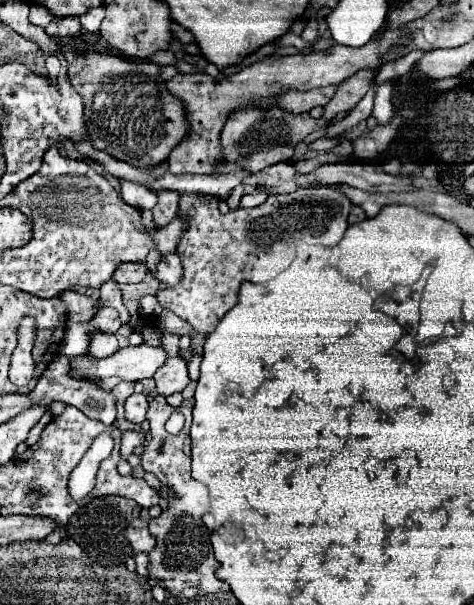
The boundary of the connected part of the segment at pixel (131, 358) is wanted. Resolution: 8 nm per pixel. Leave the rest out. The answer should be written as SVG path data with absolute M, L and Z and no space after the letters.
M144 343L138 347L124 347L108 359L90 359L86 355L78 355L72 359L72 369L76 369L76 379L90 379L108 391L108 389L114 389L120 381L142 381L152 377L162 367L162 363L166 363L164 347L162 345L152 347Z

